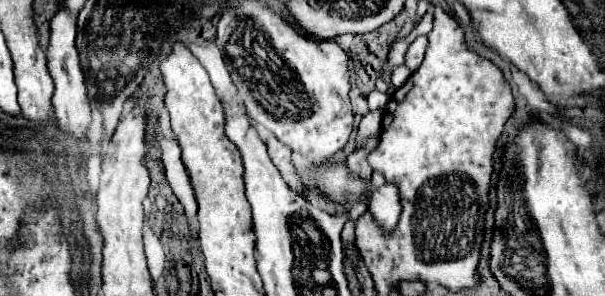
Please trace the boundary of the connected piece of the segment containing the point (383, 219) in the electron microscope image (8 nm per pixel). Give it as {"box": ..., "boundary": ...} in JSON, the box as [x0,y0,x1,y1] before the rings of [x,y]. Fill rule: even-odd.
{"box":[368,184,402,230],"boundary":[[[384,184],[380,190],[370,192],[368,210],[374,214],[374,218],[378,218],[378,222],[386,230],[392,230],[402,210],[402,206],[398,204],[398,188],[394,184]]]}

